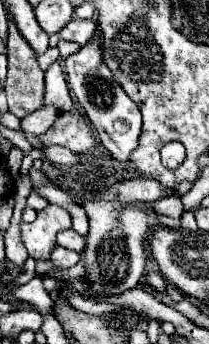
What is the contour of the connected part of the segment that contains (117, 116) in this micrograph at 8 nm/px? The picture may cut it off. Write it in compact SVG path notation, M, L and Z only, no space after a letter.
M96 40L82 46L76 54L68 56L66 62L66 76L72 92L78 98L80 108L90 118L94 130L98 132L102 146L112 154L114 160L120 164L130 162L130 152L138 146L138 136L142 130L142 114L138 106L126 96L126 92L120 88L120 84L112 78L112 72L102 60L100 44Z

